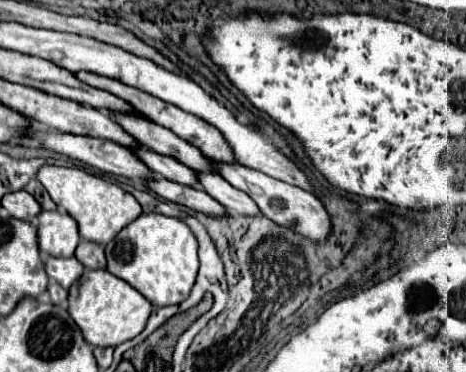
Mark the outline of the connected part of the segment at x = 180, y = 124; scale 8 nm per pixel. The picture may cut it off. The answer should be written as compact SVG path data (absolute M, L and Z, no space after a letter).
M77 71L75 77L81 79L83 83L87 83L87 85L91 85L91 87L109 91L109 93L117 95L119 99L131 103L133 109L137 109L141 115L145 115L145 117L151 119L153 123L159 123L159 125L171 129L177 137L181 137L181 139L185 139L187 143L199 147L199 151L201 151L205 157L223 159L223 161L229 161L229 163L235 161L235 159L231 159L231 147L227 147L227 141L223 139L223 135L221 135L215 127L211 127L209 123L205 123L203 119L199 119L199 117L195 117L195 115L191 115L191 113L185 113L183 109L179 109L179 107L175 107L175 105L171 105L171 103L165 103L165 101L161 101L161 99L157 99L157 97L151 97L151 95L145 93L145 91L139 91L139 89L135 89L135 87L129 87L129 85L117 81L117 79L109 79L109 77L97 75L97 73L89 73L89 71Z

